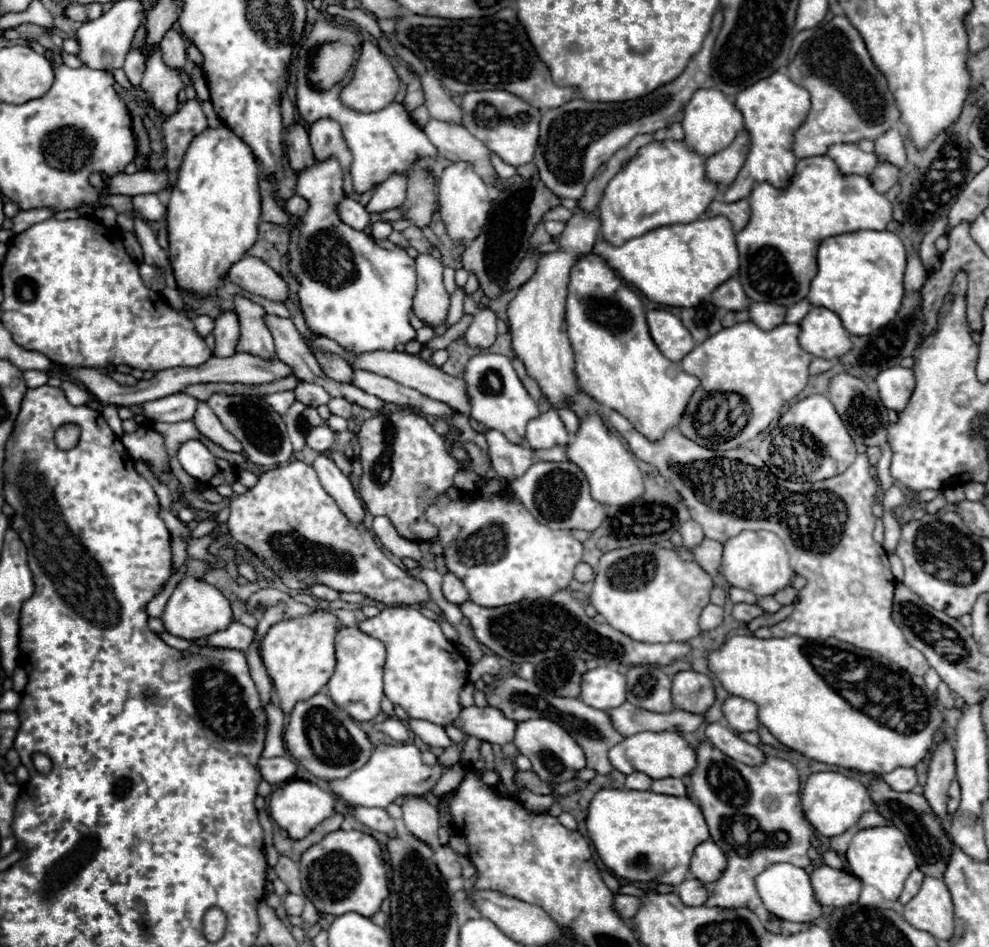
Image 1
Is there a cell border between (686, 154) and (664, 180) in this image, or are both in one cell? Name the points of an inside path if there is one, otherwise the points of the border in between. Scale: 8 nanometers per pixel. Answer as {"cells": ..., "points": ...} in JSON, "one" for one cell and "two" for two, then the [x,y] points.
{"cells":"one","points":[[676,168]]}

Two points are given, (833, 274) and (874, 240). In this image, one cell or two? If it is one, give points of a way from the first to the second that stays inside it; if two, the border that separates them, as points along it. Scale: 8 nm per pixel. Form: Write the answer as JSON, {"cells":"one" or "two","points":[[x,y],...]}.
{"cells":"one","points":[[865,247]]}

